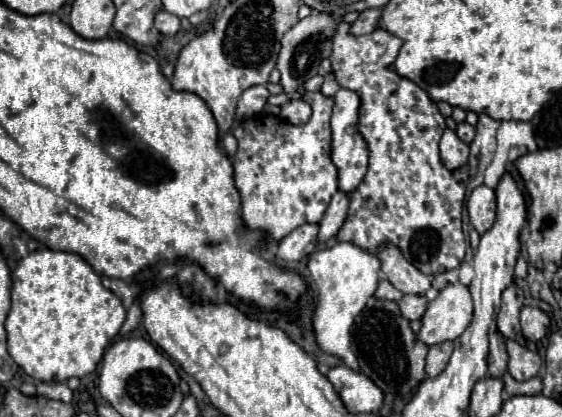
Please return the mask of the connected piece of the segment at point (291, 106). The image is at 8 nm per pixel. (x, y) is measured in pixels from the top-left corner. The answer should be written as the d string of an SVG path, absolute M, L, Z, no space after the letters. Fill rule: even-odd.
M291 99L285 105L281 105L281 119L293 123L293 125L301 125L307 123L311 115L311 107L303 101L303 99Z

